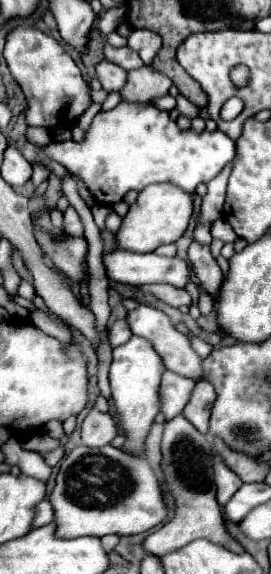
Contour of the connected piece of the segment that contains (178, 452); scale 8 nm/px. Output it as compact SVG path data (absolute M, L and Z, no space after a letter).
M176 415L166 421L162 435L162 473L164 483L174 499L174 517L150 533L144 539L144 551L156 557L162 557L170 551L176 551L194 539L208 539L216 545L226 547L232 553L242 553L244 549L226 533L220 505L216 503L216 483L214 483L214 459L210 439L200 433L184 415Z

